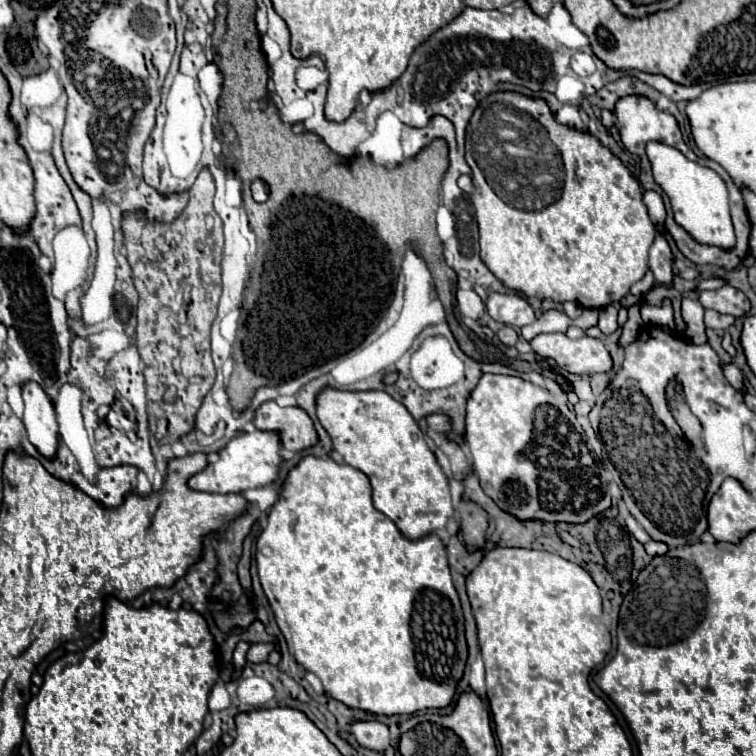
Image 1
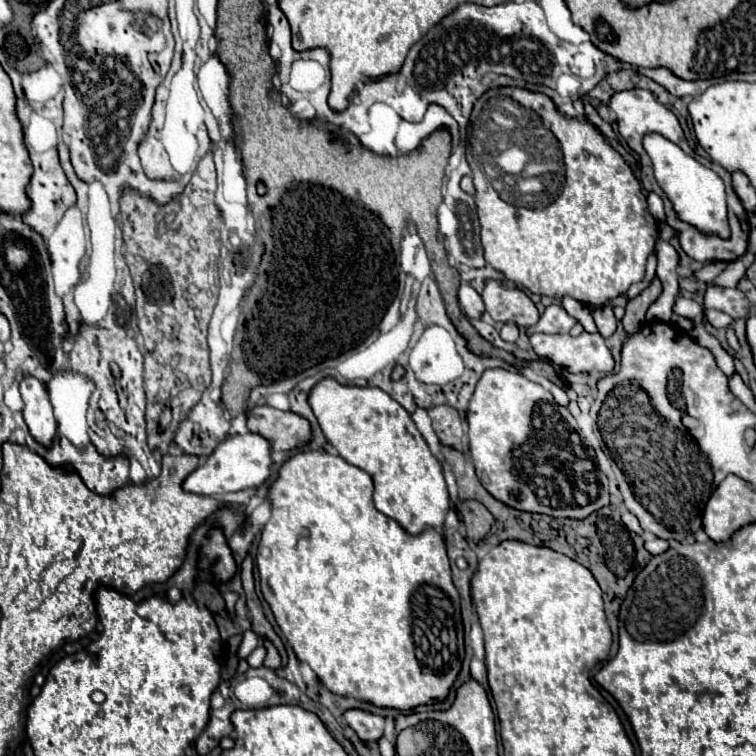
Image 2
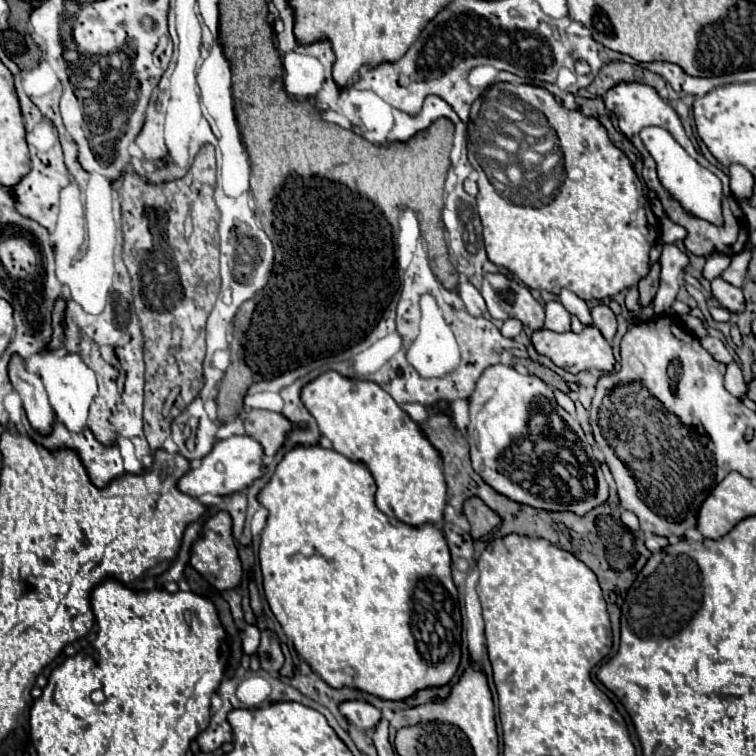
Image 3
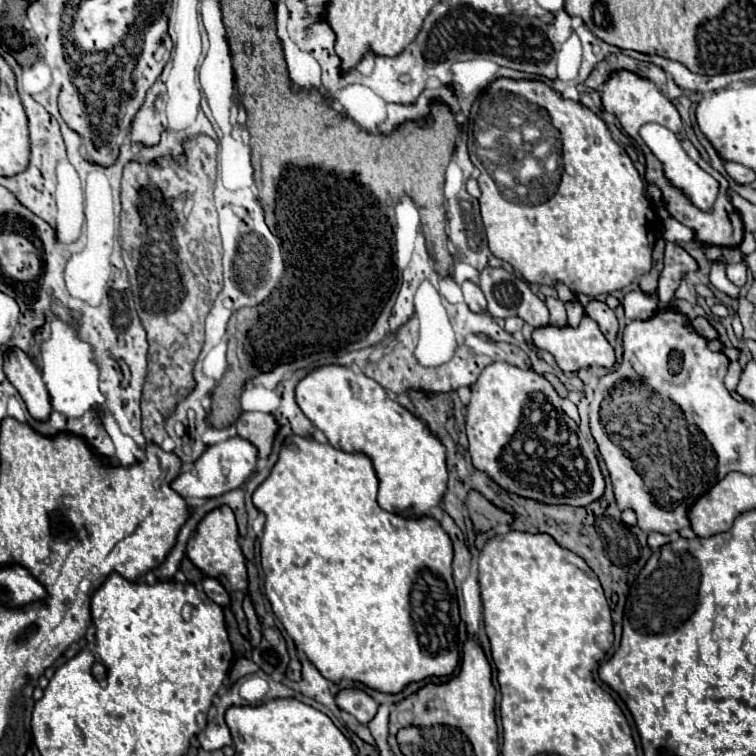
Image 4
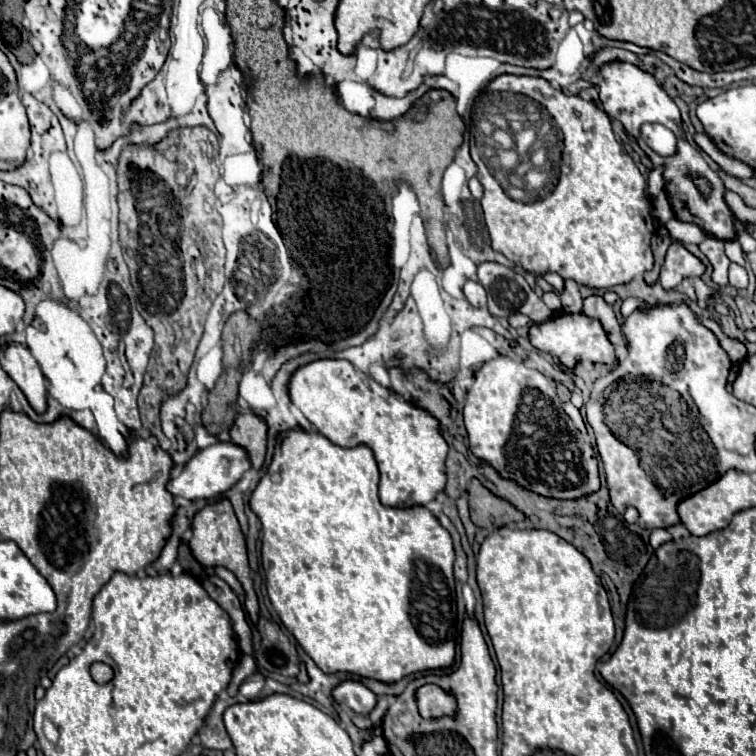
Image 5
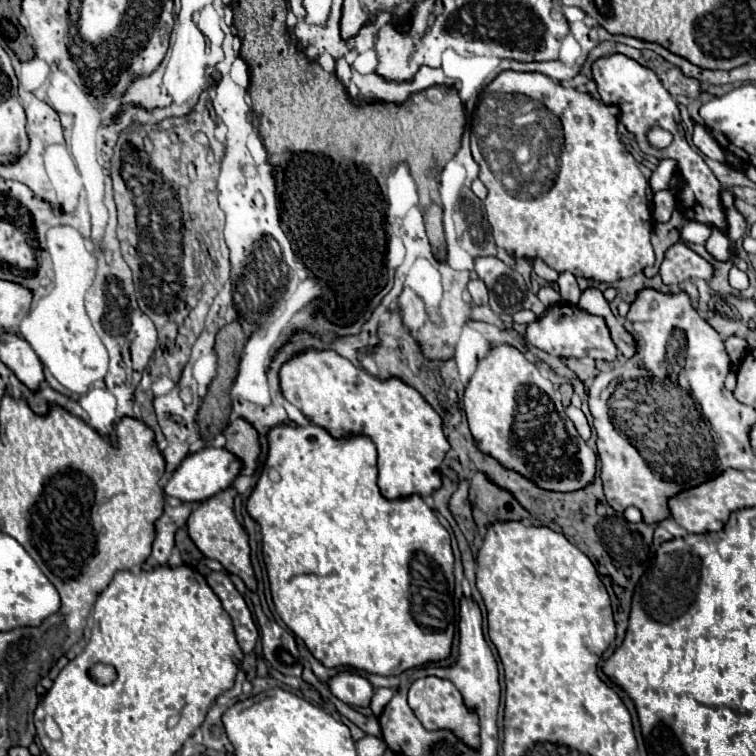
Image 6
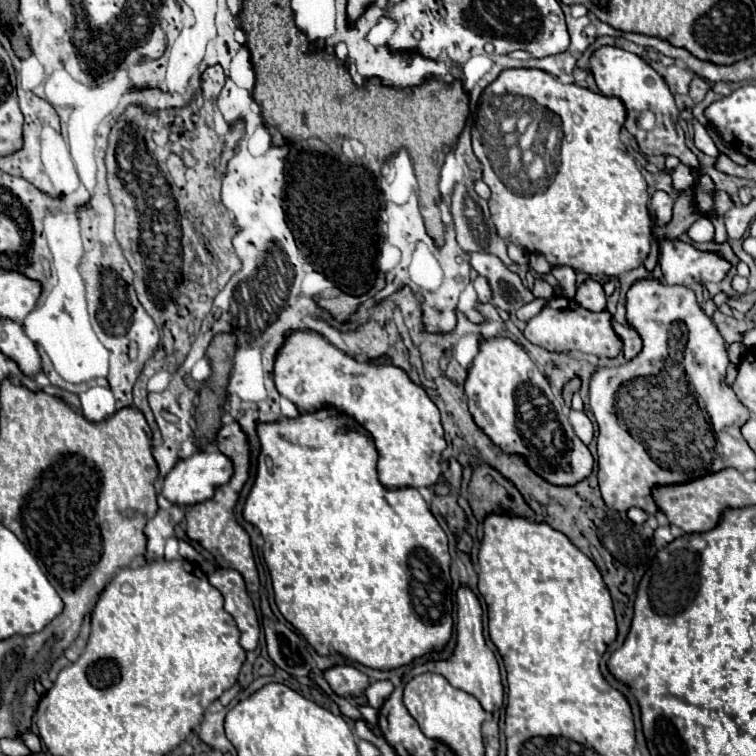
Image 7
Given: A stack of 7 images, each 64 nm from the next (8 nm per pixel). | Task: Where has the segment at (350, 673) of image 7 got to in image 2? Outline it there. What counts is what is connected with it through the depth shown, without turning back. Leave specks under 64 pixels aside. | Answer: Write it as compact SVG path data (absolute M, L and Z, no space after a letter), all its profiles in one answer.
M348 710L344 714L348 726L356 732L362 742L378 742L384 736L384 718L364 712L364 710Z

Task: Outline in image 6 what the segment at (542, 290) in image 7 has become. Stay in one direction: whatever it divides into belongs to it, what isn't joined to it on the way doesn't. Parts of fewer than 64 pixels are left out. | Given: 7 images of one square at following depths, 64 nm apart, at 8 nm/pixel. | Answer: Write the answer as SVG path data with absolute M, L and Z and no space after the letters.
M550 286L540 288L538 298L540 298L540 300L546 304L546 306L554 306L554 304L558 304L558 302L560 302L560 294L558 294L556 290L552 290Z

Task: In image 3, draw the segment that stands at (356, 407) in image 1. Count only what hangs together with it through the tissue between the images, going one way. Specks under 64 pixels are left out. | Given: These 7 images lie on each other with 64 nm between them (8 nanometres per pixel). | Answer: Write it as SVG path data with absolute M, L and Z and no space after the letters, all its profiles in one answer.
M326 372L302 388L302 402L316 418L322 436L326 436L334 450L344 454L352 462L360 462L370 470L376 480L376 506L388 514L396 516L400 522L410 526L440 524L446 506L446 482L442 474L442 458L438 450L420 432L420 426L386 394L378 384L368 380L348 380L338 372Z

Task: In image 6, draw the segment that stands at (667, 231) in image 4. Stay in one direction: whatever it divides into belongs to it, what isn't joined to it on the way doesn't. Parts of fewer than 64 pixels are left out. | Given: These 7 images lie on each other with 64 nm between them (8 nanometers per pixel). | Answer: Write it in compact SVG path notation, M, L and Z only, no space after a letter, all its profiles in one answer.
M686 222L680 228L680 238L684 242L704 244L708 240L708 228L706 228L706 224L700 224L700 222Z

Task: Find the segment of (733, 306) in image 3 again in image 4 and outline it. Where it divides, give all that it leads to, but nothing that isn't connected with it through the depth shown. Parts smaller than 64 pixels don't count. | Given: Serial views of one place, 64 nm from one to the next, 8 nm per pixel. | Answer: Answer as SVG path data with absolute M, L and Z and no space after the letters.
M712 264L712 272L710 272L710 284L724 292L730 298L738 298L740 296L740 288L734 286L728 278L726 278L726 266L724 264Z

